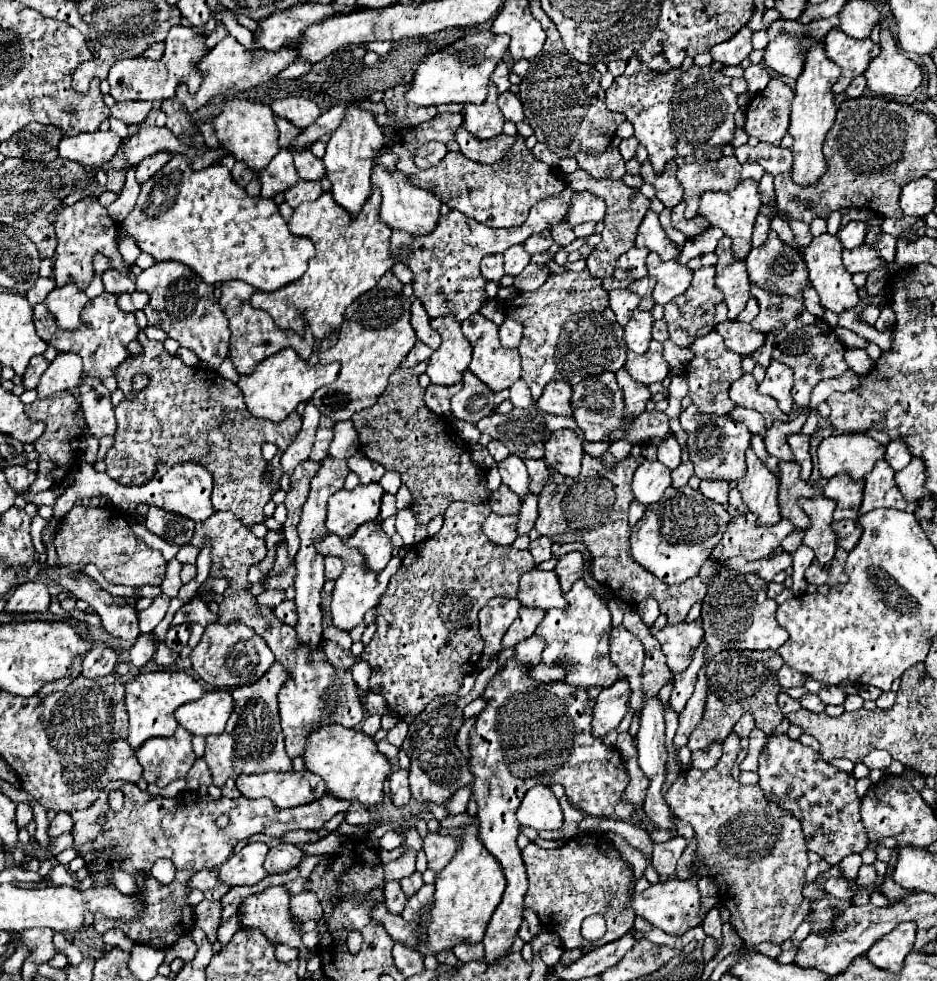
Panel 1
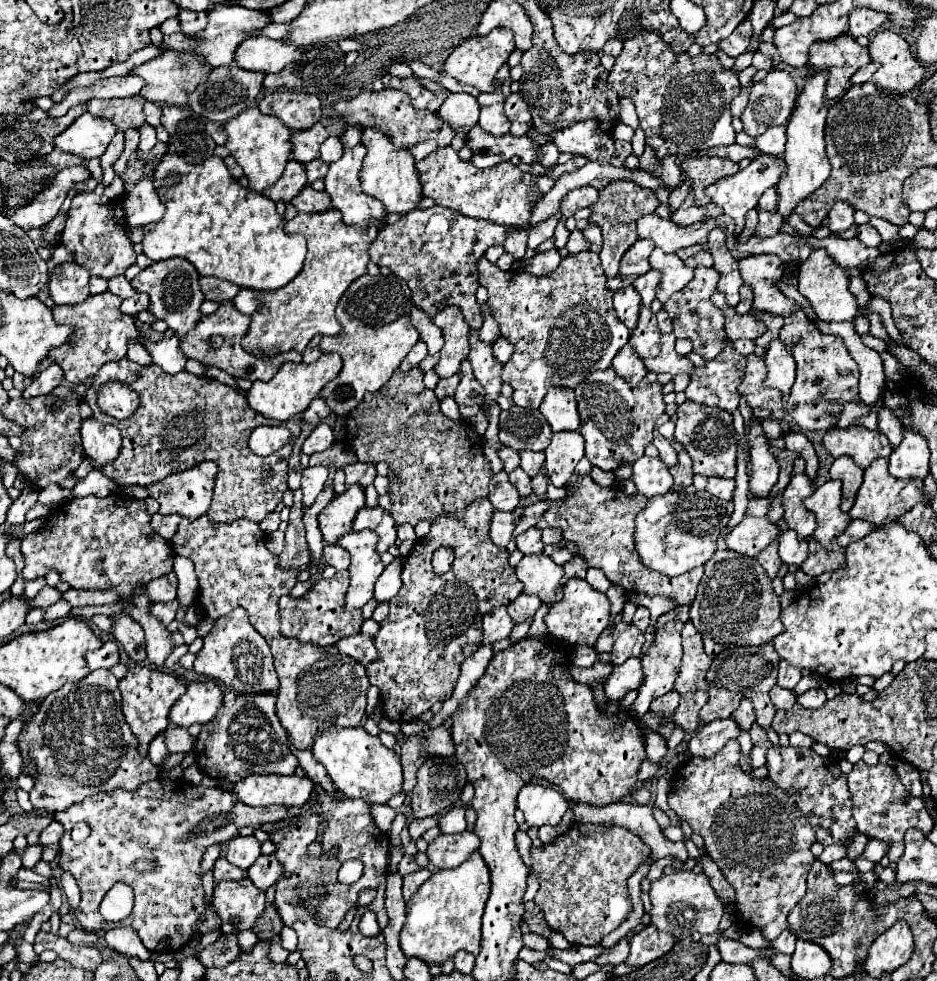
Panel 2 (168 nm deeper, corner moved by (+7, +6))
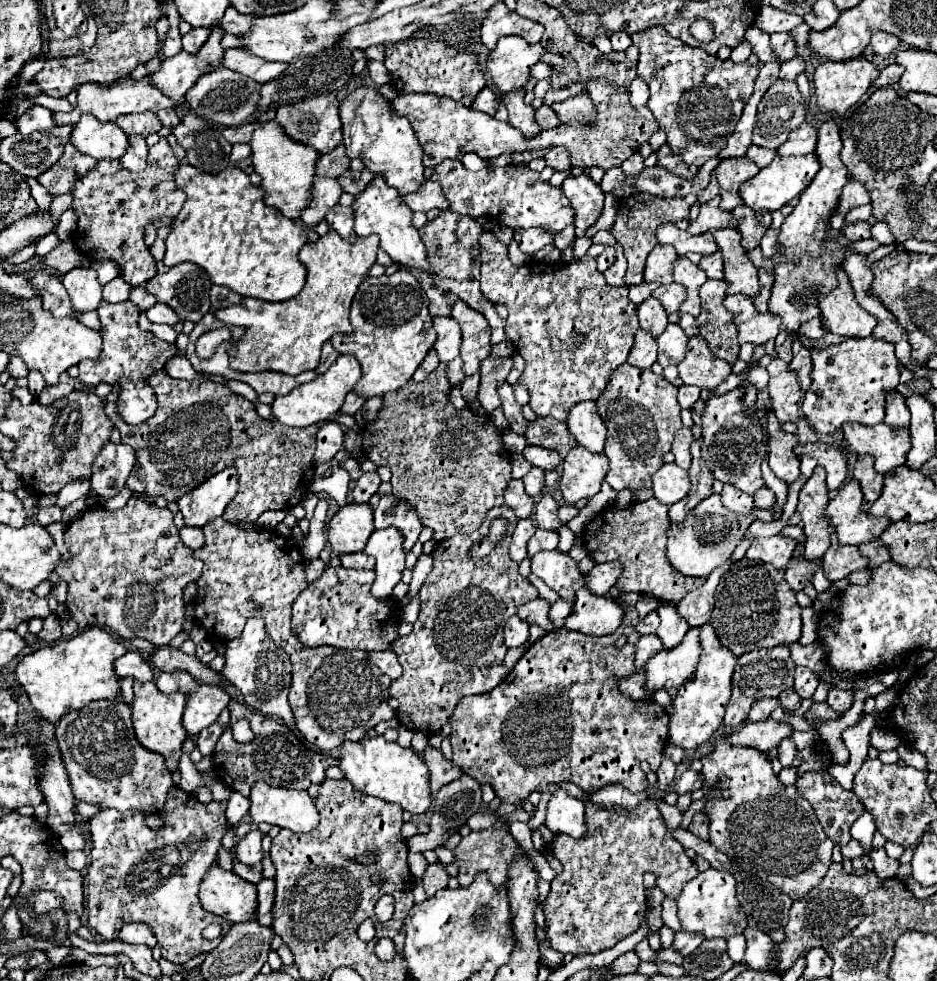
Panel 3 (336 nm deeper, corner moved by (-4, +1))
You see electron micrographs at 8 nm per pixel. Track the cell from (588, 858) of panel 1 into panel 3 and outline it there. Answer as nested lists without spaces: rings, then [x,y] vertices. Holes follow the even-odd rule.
[[[647,798],[635,812],[607,812],[601,806],[587,802],[587,834],[583,838],[571,838],[567,834],[559,834],[553,840],[553,852],[557,860],[563,864],[563,872],[553,878],[549,896],[545,900],[545,932],[547,938],[557,952],[571,954],[597,954],[613,948],[619,940],[633,934],[643,916],[645,916],[645,888],[643,874],[653,872],[657,876],[657,885],[667,897],[675,900],[683,888],[683,884],[693,880],[699,872],[691,858],[687,858],[683,846],[671,836],[665,826],[665,820],[657,808],[655,798]]]

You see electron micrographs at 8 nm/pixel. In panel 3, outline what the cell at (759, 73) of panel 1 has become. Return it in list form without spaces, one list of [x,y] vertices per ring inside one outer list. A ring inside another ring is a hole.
[[[787,32],[771,34],[771,46],[775,50],[775,60],[779,64],[787,62],[787,60],[791,60],[795,56],[795,42],[793,42],[793,38]]]

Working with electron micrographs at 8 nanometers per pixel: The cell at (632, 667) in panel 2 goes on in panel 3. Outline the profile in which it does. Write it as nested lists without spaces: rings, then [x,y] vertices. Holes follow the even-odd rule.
[[[691,628],[679,646],[673,650],[661,650],[645,664],[645,692],[657,692],[661,688],[681,686],[697,666],[701,654],[699,628]]]

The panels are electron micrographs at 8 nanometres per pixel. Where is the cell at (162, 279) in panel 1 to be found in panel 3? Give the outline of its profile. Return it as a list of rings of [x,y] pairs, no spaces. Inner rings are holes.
[[[177,264],[165,274],[155,274],[145,288],[157,302],[171,306],[181,320],[199,322],[209,312],[211,280],[197,264]]]

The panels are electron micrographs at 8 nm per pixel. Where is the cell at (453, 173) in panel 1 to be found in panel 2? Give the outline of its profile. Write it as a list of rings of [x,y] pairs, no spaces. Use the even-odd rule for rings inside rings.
[[[438,147],[426,159],[416,163],[416,171],[422,183],[424,197],[434,199],[436,205],[454,209],[466,217],[488,219],[496,225],[522,227],[530,221],[536,201],[548,193],[554,185],[554,179],[532,175],[520,171],[512,163],[500,163],[490,169],[478,169],[468,161],[458,157],[458,151],[452,147]]]

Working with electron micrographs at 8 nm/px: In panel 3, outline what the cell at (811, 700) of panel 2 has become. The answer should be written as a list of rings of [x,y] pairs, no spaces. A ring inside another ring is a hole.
[[[831,686],[829,694],[827,694],[827,704],[837,712],[847,712],[851,708],[851,704],[853,704],[853,692]]]

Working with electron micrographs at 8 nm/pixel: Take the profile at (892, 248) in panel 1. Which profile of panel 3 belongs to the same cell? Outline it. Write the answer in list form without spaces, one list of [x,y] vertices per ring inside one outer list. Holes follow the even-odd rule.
[[[855,222],[855,224],[849,224],[843,234],[847,236],[847,240],[865,240],[865,238],[871,238],[871,224],[869,222]]]

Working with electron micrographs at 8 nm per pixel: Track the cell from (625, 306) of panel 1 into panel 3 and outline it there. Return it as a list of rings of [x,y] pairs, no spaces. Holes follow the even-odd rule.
[[[649,296],[647,300],[643,300],[637,306],[637,318],[639,318],[641,328],[647,330],[653,338],[663,334],[663,330],[667,326],[667,312],[663,312],[661,302],[655,300],[653,296]]]

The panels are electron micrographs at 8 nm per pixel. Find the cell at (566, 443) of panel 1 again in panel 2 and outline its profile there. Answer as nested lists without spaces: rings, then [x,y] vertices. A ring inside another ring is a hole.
[[[576,431],[554,433],[552,443],[546,447],[546,473],[554,487],[564,487],[574,467],[584,457],[584,437]]]

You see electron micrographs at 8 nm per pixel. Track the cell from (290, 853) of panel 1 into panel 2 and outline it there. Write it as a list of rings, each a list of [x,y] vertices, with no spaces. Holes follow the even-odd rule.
[[[260,855],[256,863],[248,869],[248,877],[260,891],[266,891],[282,877],[282,865],[274,859],[274,855]]]

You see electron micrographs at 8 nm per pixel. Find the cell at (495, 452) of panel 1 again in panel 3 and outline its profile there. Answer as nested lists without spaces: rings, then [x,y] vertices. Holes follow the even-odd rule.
[[[531,466],[531,470],[523,476],[523,484],[529,496],[539,498],[541,492],[545,490],[545,472],[539,470],[539,466]]]

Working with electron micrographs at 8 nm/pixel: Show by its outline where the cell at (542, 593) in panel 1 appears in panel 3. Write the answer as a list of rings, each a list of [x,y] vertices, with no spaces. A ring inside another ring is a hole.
[[[559,550],[535,554],[531,558],[531,572],[567,602],[573,602],[575,592],[583,588],[583,578],[577,562]]]

